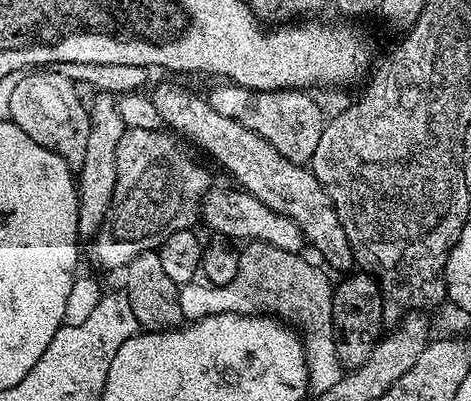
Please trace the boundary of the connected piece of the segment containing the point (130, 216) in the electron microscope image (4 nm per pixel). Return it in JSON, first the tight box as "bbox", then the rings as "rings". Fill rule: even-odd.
{"bbox":[93,128,212,269],"rings":[[[127,128],[126,133],[120,138],[120,146],[116,146],[116,190],[112,194],[112,202],[110,203],[110,213],[106,216],[106,221],[103,222],[102,228],[98,231],[97,236],[93,239],[94,250],[98,258],[98,264],[102,268],[118,268],[125,269],[128,262],[132,262],[132,258],[136,258],[136,254],[141,252],[153,252],[161,248],[162,243],[167,240],[172,234],[176,234],[185,228],[193,229],[194,223],[197,225],[200,220],[200,209],[202,207],[202,198],[210,191],[212,181],[206,173],[206,168],[202,164],[197,164],[180,145],[174,140],[166,140],[165,131],[162,130],[142,130]]]}

